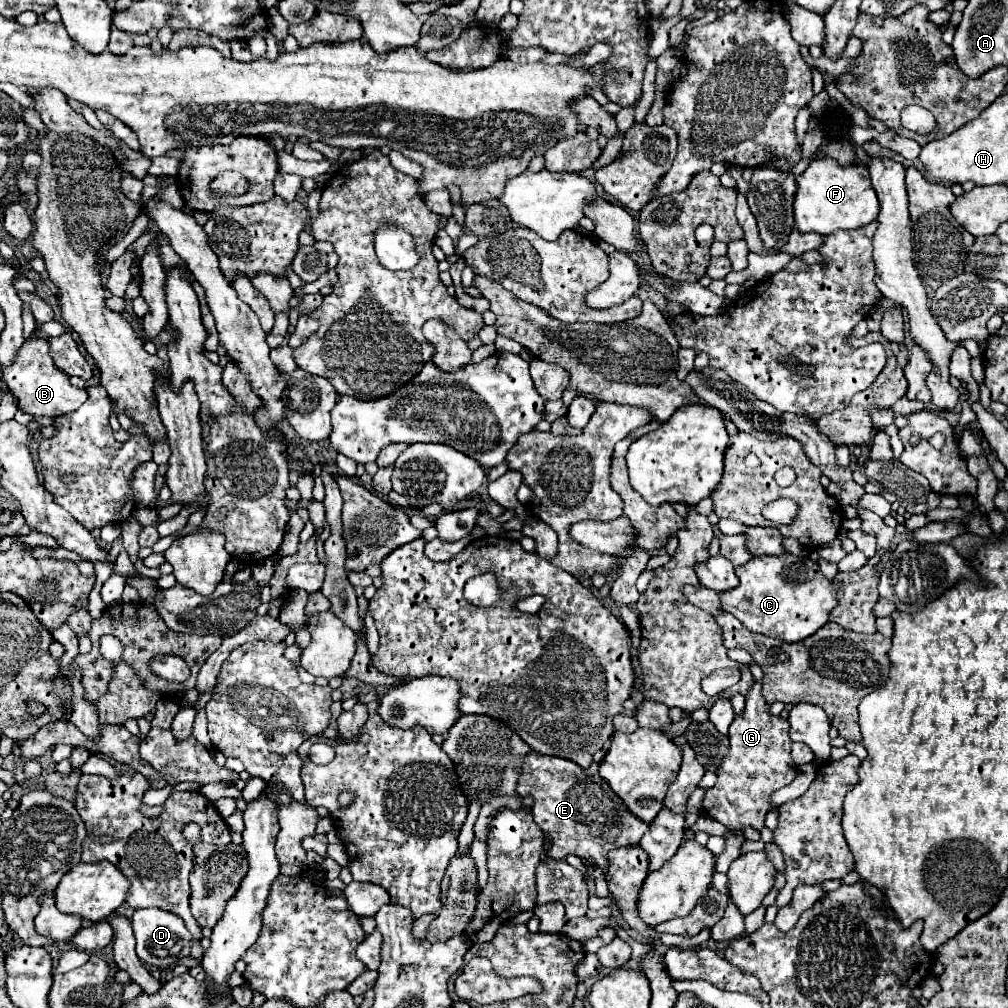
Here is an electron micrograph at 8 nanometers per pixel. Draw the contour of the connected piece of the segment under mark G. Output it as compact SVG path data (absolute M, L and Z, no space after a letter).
M753 685L747 693L745 713L735 717L729 727L729 753L717 769L717 783L707 789L703 797L703 811L715 821L723 823L727 829L737 835L727 837L727 849L717 857L717 871L727 873L729 865L741 855L741 843L745 841L739 831L745 827L763 829L763 821L767 811L771 809L769 797L773 791L789 785L797 767L791 759L791 739L789 739L789 723L781 717L773 717L769 713L769 705L761 695L761 685Z

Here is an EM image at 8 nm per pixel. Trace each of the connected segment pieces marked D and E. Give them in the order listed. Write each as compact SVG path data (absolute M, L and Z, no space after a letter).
M137 909L135 915L131 917L131 925L137 939L137 955L143 963L159 969L169 969L177 965L185 957L185 953L189 955L191 933L187 931L181 917L163 909Z
M531 751L525 755L521 769L517 793L521 797L533 797L533 819L545 837L551 839L545 855L555 861L565 859L567 855L577 855L587 861L589 869L597 867L603 871L603 875L607 875L607 853L619 847L639 845L641 835L649 829L649 823L635 819L635 815L625 809L621 797L613 793L605 779L601 779L597 763L583 769L569 759Z

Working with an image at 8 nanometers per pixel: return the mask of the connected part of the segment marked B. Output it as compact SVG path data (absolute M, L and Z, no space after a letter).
M39 325L31 333L31 337L21 345L21 351L17 351L17 359L13 359L9 367L1 367L3 381L7 389L19 399L21 411L33 417L57 417L63 413L77 411L81 403L87 401L87 391L71 385L69 375L65 375L63 371L57 371L57 365L49 355L49 339L39 337L37 331L39 331Z

